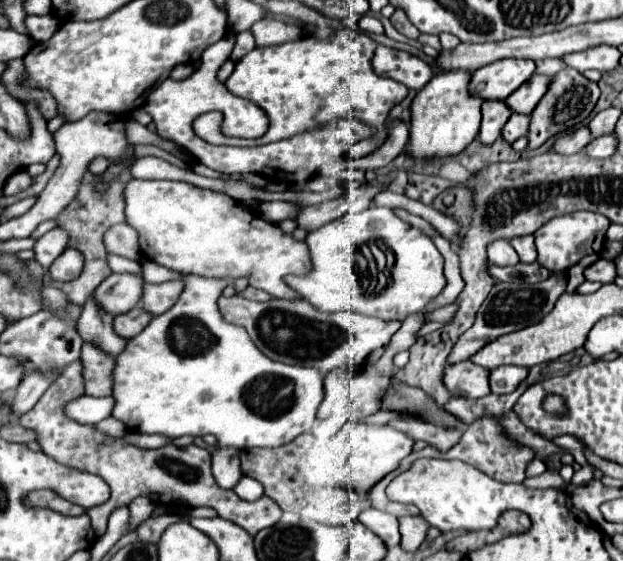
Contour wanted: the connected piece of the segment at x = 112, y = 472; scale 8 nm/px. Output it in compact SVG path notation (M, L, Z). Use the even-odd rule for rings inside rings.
M72 362L60 374L60 378L42 394L42 398L36 402L36 406L30 412L26 412L24 416L20 416L18 422L24 428L32 428L36 432L36 440L38 440L42 452L52 456L58 464L100 476L110 486L110 498L108 498L108 502L104 502L100 506L84 508L78 504L66 502L62 496L56 496L56 492L52 492L52 490L36 490L26 500L30 506L46 506L46 508L52 508L52 510L68 514L68 516L80 516L86 512L92 520L92 528L94 528L96 536L102 536L106 532L106 522L108 522L112 508L118 508L122 504L130 504L138 496L156 498L156 502L160 502L160 504L174 504L178 500L178 502L186 502L192 508L194 506L210 506L218 512L220 518L236 522L238 526L248 530L252 536L258 534L262 528L268 528L280 520L282 510L278 508L278 504L272 498L262 496L254 502L248 502L248 500L238 498L232 490L220 488L212 476L212 468L210 468L212 456L206 448L198 448L194 444L190 444L186 448L178 448L174 444L166 444L156 450L142 450L142 448L122 442L120 438L100 434L94 430L94 426L82 426L74 420L70 420L62 408L68 400L78 398L80 394L84 394L82 364Z

